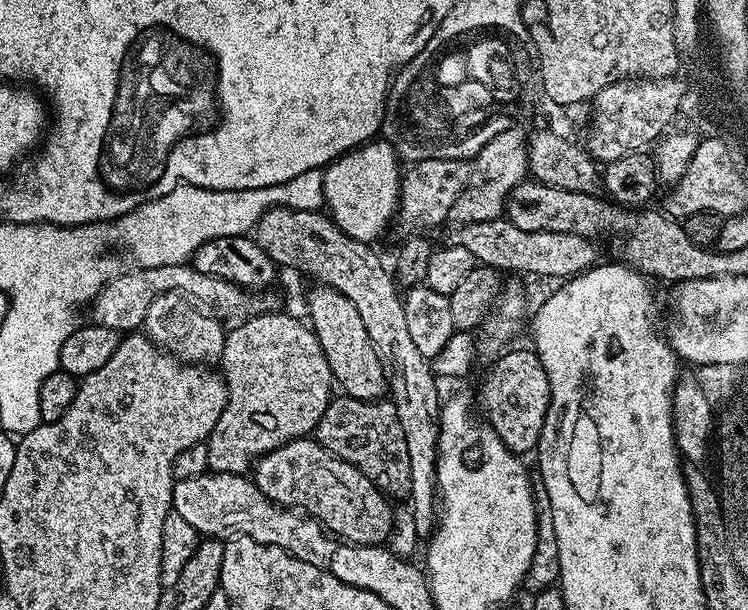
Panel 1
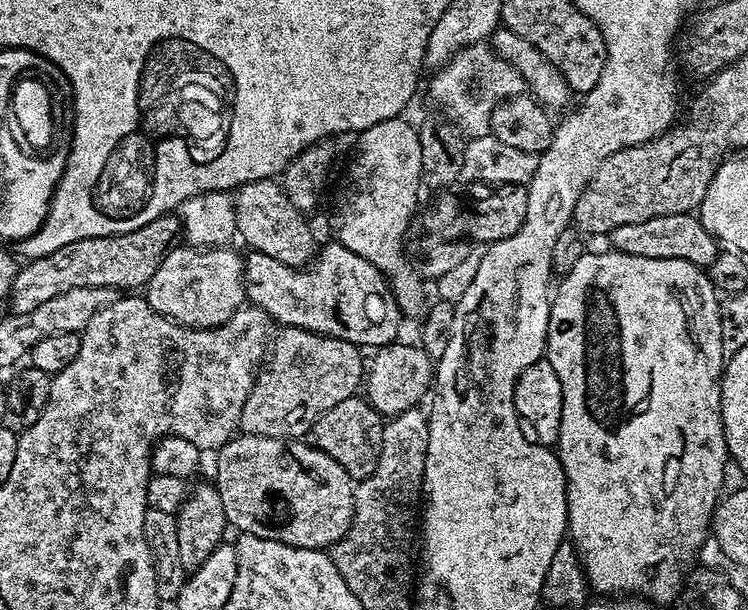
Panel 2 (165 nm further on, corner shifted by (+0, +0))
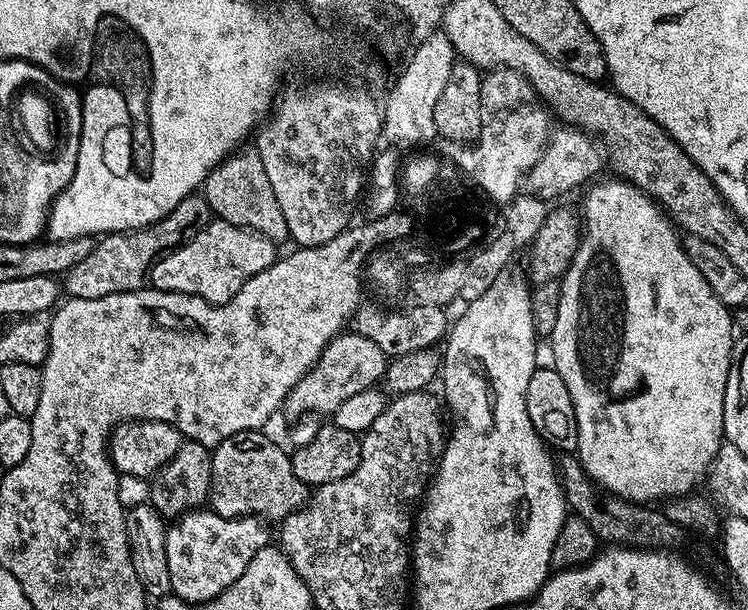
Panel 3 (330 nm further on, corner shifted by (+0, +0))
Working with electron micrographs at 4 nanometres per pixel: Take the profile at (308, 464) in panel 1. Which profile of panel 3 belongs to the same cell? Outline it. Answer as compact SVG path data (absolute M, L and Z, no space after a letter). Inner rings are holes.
M260 430L239 432L219 441L212 453L211 511L220 516L254 516L265 521L282 522L304 507L310 488L294 474L291 455L283 452Z

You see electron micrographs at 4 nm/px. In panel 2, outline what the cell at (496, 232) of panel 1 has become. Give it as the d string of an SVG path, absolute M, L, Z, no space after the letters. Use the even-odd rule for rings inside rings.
M691 212L666 214L662 218L650 218L646 222L634 222L630 226L615 228L610 234L611 247L618 252L634 254L638 258L678 258L705 270L711 268L718 251L718 241L702 226L699 215Z

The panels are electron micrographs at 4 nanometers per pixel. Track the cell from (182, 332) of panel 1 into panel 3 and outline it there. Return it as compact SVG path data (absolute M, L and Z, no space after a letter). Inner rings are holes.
M213 219L194 238L185 240L179 248L173 248L165 256L159 257L150 273L151 287L162 290L163 292L181 292L191 296L201 296L209 304L225 304L254 274L266 270L278 259L277 245L271 240L267 240L262 234L258 234L253 228L243 228L234 226L225 220Z

